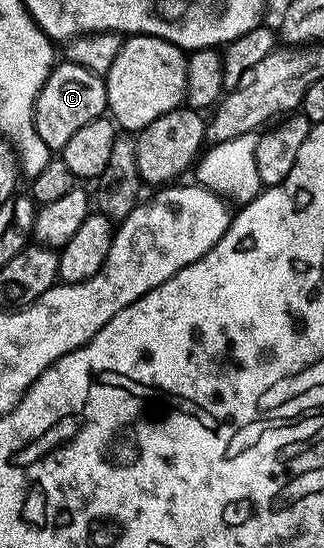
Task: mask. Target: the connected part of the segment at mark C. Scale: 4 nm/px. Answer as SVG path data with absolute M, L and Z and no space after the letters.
M69 62L55 63L50 77L44 82L34 107L34 129L36 134L52 150L61 150L80 130L107 111L106 81L97 72L89 72L84 66Z

